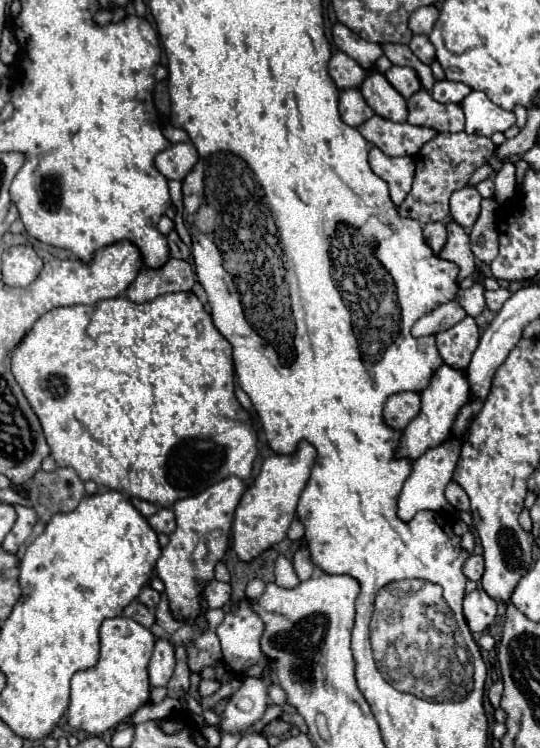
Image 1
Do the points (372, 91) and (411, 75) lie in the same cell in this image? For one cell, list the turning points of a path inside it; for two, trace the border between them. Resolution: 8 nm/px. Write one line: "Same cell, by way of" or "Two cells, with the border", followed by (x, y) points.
Two cells, with the border (384, 73), (389, 84), (406, 99)

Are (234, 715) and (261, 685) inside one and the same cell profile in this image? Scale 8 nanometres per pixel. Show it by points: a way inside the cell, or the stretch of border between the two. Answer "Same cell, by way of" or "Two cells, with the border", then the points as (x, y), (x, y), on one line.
Same cell, by way of (243, 718), (255, 710)

